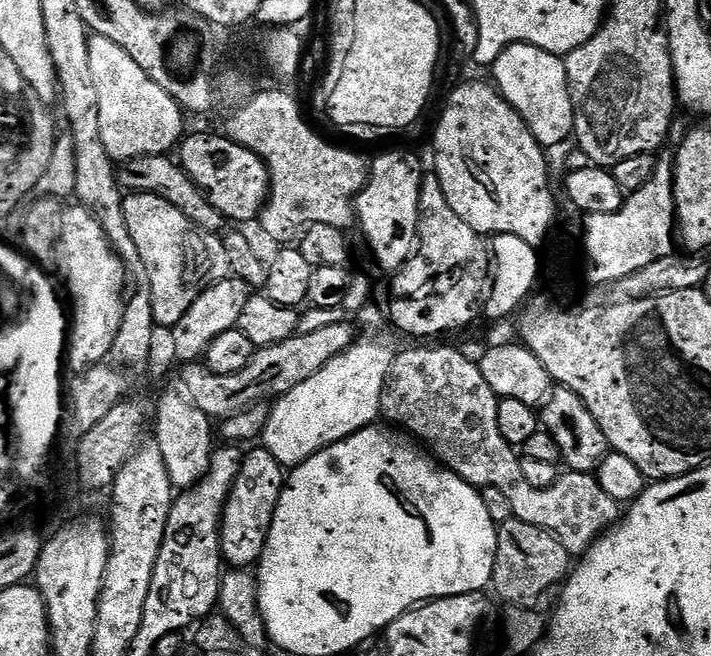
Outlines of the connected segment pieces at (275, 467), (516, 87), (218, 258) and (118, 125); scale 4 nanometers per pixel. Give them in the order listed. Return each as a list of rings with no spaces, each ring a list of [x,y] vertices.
[[[256,446],[253,452],[245,455],[220,523],[220,549],[225,565],[236,570],[248,570],[259,565],[274,522],[274,512],[278,510],[278,498],[282,498],[285,479],[285,468],[262,446]]]
[[[511,44],[491,64],[490,72],[496,91],[524,119],[534,138],[545,149],[551,150],[555,144],[560,144],[567,136],[569,139],[573,135],[576,115],[572,109],[566,66],[561,57],[550,54],[538,46]]]
[[[158,194],[125,195],[124,213],[130,238],[134,238],[134,246],[138,246],[138,254],[146,266],[152,313],[161,329],[170,330],[182,322],[182,316],[212,284],[229,279],[230,258],[226,258],[223,239],[217,233],[204,232],[194,226],[178,206],[170,206],[170,202]]]
[[[93,35],[88,45],[90,66],[94,66],[94,78],[98,86],[98,118],[102,122],[102,142],[106,146],[106,154],[110,154],[114,162],[127,162],[143,156],[163,156],[171,153],[186,132],[186,116],[180,105],[174,98],[170,98],[170,94],[166,94],[166,90],[162,90],[162,86],[158,86],[158,82],[149,78],[146,70],[142,70],[142,66],[138,66],[138,62],[134,62],[134,58],[130,58],[130,54],[122,50],[122,46],[114,46],[110,38]]]

